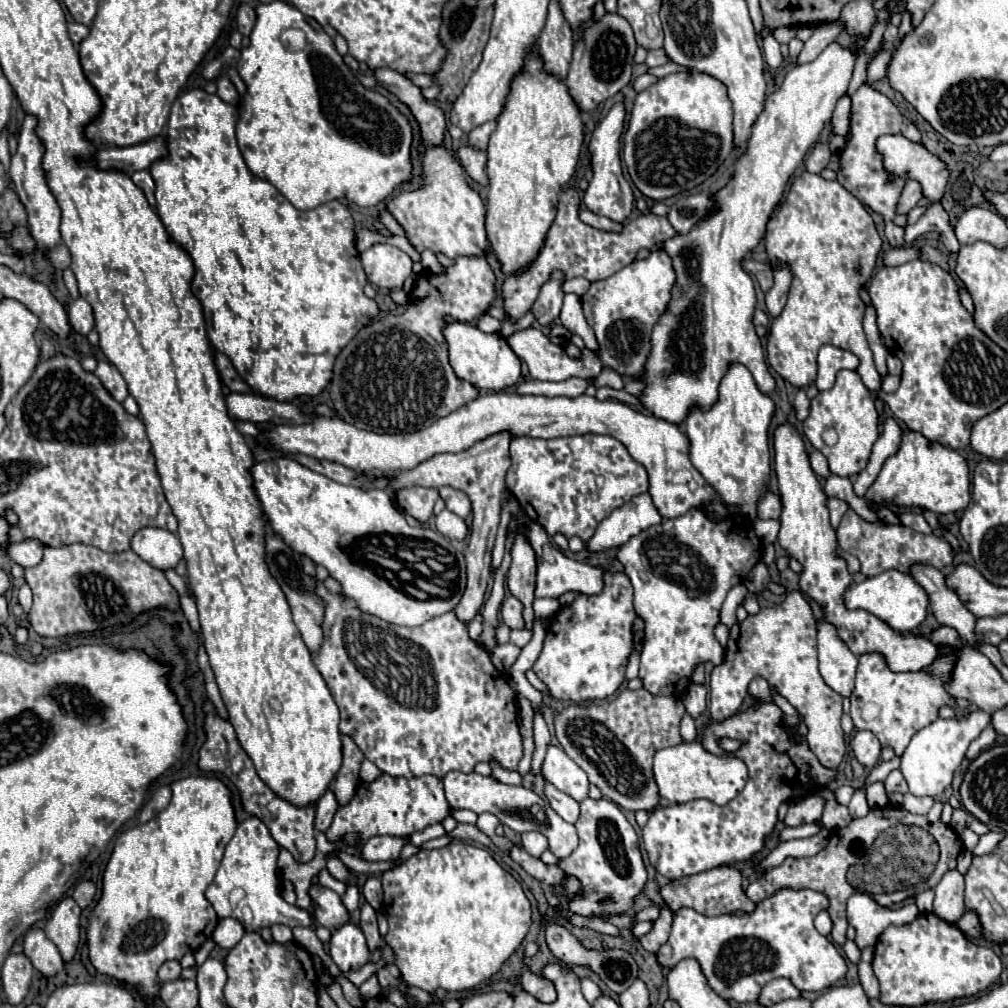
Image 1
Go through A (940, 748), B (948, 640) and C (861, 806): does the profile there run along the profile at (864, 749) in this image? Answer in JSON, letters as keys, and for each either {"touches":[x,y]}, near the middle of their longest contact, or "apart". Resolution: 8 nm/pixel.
{"A":"apart","B":{"touches":[872,734]},"C":"apart"}

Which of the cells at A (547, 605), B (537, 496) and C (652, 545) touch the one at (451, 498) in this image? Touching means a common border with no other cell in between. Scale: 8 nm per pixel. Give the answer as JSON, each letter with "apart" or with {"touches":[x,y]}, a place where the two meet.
{"A":"apart","B":"apart","C":"apart"}

